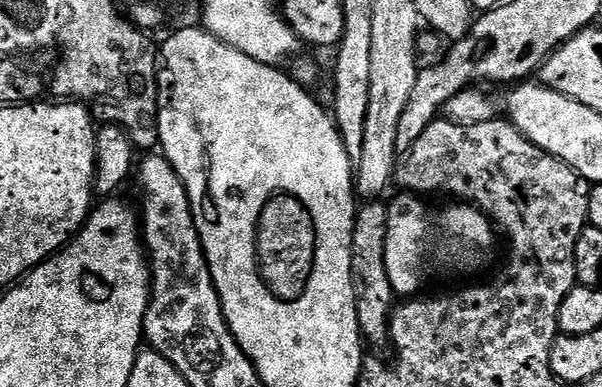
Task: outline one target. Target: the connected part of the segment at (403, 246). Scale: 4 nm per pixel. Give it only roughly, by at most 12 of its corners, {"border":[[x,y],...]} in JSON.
{"border":[[413,193],[388,204],[387,277],[413,297],[437,267],[481,267],[495,227],[453,201]]}

